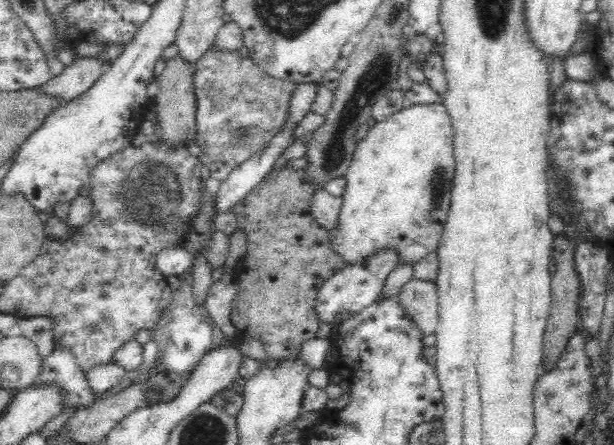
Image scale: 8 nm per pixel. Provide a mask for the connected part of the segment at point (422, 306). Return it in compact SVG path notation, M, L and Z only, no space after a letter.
M414 277L404 283L397 299L401 309L423 336L433 334L438 325L438 295L432 281L421 281Z

